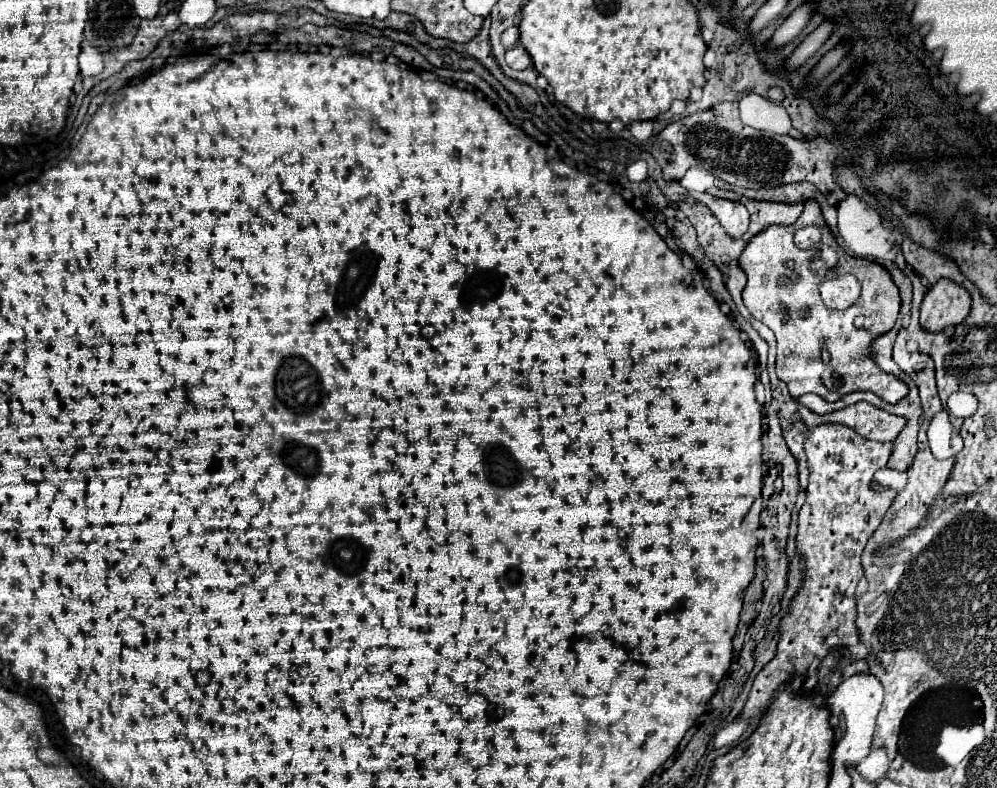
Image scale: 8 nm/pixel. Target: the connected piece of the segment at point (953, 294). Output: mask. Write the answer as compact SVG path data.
M940 279L926 295L920 307L920 325L930 333L942 333L946 327L960 325L970 313L968 291L948 279Z

